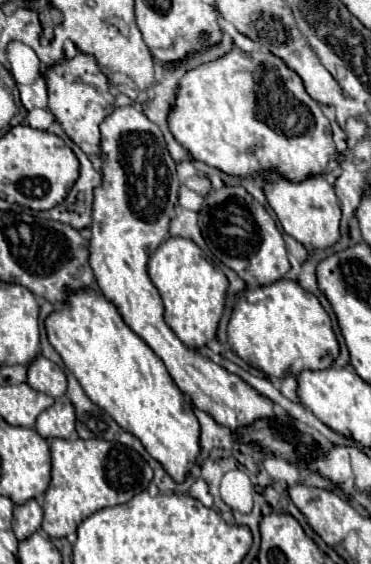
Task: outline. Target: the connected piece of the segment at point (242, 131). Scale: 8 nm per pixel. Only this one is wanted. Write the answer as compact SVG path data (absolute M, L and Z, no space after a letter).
M237 46L223 58L189 70L179 86L177 108L169 114L173 136L189 150L195 160L201 160L229 176L257 178L261 170L277 166L285 178L309 178L309 174L329 174L329 162L337 160L329 118L321 106L305 92L301 78L285 66L285 62L267 52L245 54Z

